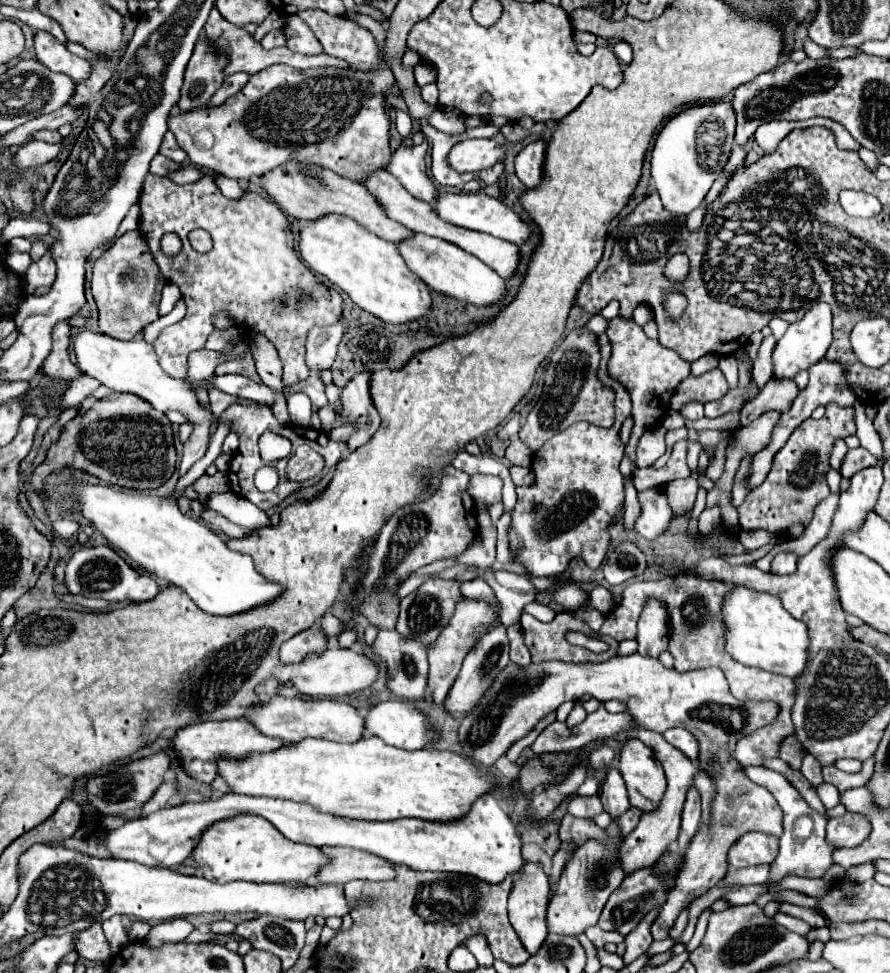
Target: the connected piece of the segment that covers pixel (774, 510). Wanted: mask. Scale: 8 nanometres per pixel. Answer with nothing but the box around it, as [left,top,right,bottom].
[737,404,853,534]

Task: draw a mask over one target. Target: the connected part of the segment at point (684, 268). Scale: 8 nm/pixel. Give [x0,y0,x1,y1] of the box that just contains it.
[665,254,689,280]

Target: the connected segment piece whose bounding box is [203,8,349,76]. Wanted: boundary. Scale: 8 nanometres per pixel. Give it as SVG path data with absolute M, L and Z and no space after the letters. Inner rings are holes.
M217 8L211 10L209 14L209 20L203 28L203 36L205 40L217 50L217 52L223 52L227 56L227 66L223 68L223 74L225 76L231 76L235 72L261 72L263 68L267 66L273 66L273 64L287 64L287 66L293 66L293 68L323 68L323 66L347 66L343 60L339 58L333 58L333 56L327 56L327 54L319 54L319 56L303 56L303 54L293 54L289 48L273 48L273 50L263 50L259 42L253 40L253 36L249 36L243 28L237 28L233 26L231 22L227 22Z

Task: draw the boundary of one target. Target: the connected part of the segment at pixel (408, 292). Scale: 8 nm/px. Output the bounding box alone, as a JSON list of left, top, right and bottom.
[299,214,431,324]

